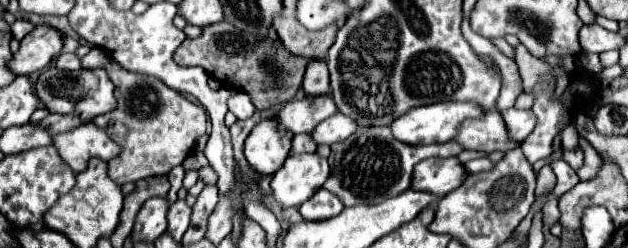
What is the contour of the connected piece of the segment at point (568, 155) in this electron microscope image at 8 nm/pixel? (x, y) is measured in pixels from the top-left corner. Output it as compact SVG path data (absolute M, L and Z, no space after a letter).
M577 148L577 150L573 150L573 152L565 150L563 160L565 160L573 170L579 170L579 168L583 166L583 150L581 150L581 148Z

